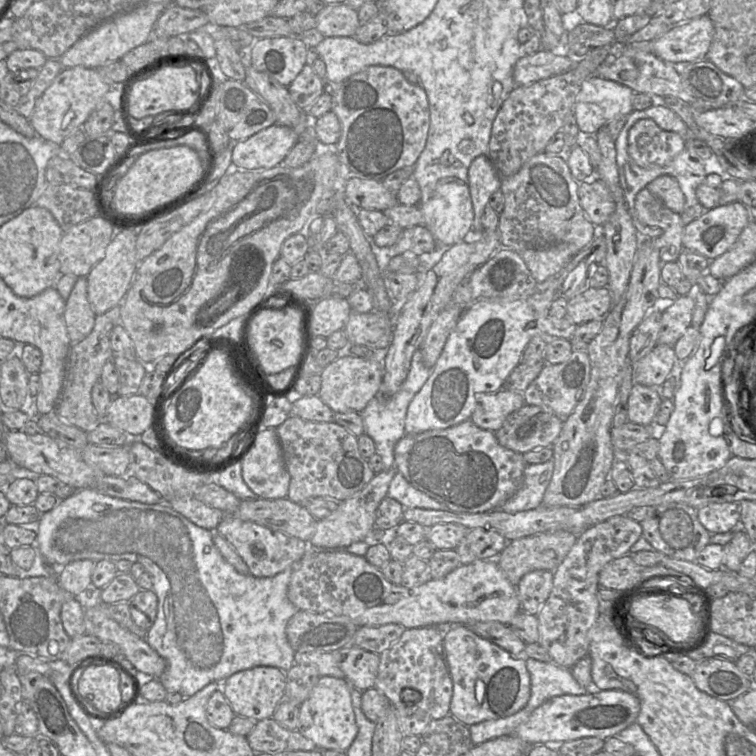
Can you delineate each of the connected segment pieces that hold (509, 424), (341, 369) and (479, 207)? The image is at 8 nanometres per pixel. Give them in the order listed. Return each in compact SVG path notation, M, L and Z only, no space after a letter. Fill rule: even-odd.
M525 404L508 415L494 433L501 446L523 454L551 447L560 435L563 422L547 407Z
M340 355L322 371L321 389L318 396L335 412L363 410L380 391L383 379L381 359L364 359L357 356Z
M486 155L475 158L468 169L469 191L474 210L473 230L482 230L481 217L491 195L501 185L502 177Z

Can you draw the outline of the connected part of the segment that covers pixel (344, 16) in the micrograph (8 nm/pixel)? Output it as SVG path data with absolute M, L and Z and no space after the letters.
M346 3L326 5L315 17L315 29L324 37L353 37L361 26L358 11Z

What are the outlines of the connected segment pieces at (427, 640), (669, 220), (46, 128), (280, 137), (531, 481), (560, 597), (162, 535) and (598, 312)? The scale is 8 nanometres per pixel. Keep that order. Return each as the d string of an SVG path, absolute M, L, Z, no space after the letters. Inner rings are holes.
M436 626L406 629L391 647L379 654L380 663L374 687L389 700L403 737L420 736L430 722L450 713L453 683L444 651L443 634Z
M644 188L636 196L633 216L650 227L658 227L663 230L661 236L651 239L653 246L657 249L662 263L676 262L683 250L682 236L684 226L681 214L667 208L659 198L653 195L647 188Z
M81 66L64 69L37 100L29 122L37 136L61 144L77 128L82 127L90 114L106 100L110 85L100 76L97 69Z
M274 124L235 143L232 164L241 170L273 168L283 162L301 136L292 128Z
M552 459L544 463L527 465L517 492L495 510L516 513L535 509L542 505L543 496L551 480L553 469L554 462Z
M626 515L614 516L600 522L577 535L577 540L567 556L554 570L553 587L544 605L536 614L538 620L538 641L544 647L553 663L570 669L580 659L589 654L590 631L598 615L599 603L597 593L599 590L599 573L610 561L630 553L631 546L642 537L642 526Z
M82 488L71 497L60 500L52 510L41 514L38 519L38 527L36 530L37 538L34 545L45 564L50 566L54 572L58 572L59 568L72 561L84 559L89 559L94 562L102 560L110 560L113 562L129 560L132 563L141 563L144 566L146 572L152 577L152 590L158 597L157 617L154 624L148 629L145 640L166 661L166 669L158 680L162 683L167 692L178 692L186 699L196 694L211 682L224 682L228 677L242 670L258 666L270 666L286 672L294 665L296 652L287 639L286 626L290 618L299 611L288 598L288 586L295 570L295 565L289 566L283 572L272 577L257 578L251 574L241 574L224 559L216 547L214 543L214 532L216 531L197 526L181 513L174 510L167 502L146 504L111 497L100 493L94 488Z
M608 287L587 288L582 293L568 300L568 318L575 325L591 320L603 319L613 306Z

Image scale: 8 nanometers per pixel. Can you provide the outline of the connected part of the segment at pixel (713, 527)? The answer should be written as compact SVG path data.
M739 502L711 503L697 509L701 525L710 533L725 533L740 525Z

